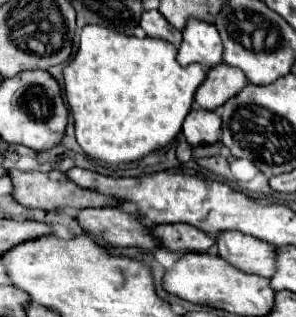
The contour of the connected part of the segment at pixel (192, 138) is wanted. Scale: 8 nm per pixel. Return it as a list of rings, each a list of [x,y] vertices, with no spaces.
[[[191,110],[191,116],[183,124],[183,134],[191,146],[215,144],[221,136],[221,118],[217,112]]]

